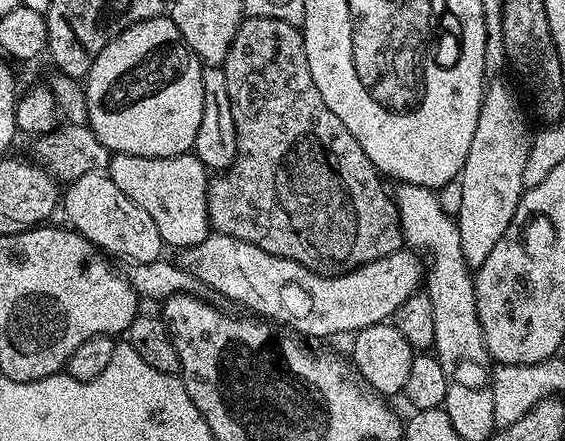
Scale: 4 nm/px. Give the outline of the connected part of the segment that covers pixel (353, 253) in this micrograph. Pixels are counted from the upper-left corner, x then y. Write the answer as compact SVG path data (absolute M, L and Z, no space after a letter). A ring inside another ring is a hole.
M249 16L242 19L229 47L229 52L225 56L223 71L227 82L227 94L231 98L231 118L237 135L237 156L228 170L214 175L208 181L207 210L212 231L222 236L234 236L240 240L251 242L275 256L294 260L307 270L318 272L320 276L339 276L343 272L350 272L352 268L358 268L367 262L378 260L387 254L398 251L402 247L403 241L401 239L401 220L397 217L396 205L390 193L388 191L385 193L385 188L381 185L382 177L367 158L363 146L359 146L359 142L347 130L347 126L343 126L343 122L339 122L339 118L335 118L335 114L331 114L327 102L323 102L323 98L311 78L302 29L296 23L275 16Z

